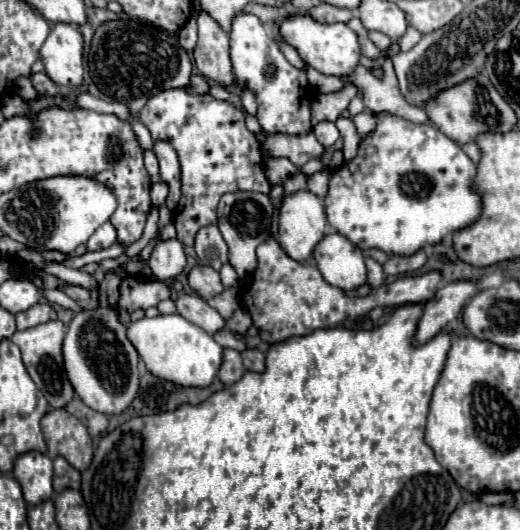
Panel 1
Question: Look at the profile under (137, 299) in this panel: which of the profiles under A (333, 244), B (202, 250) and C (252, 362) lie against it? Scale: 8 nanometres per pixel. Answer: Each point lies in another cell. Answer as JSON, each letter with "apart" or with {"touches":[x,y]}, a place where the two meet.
{"A":"apart","B":"apart","C":"apart"}

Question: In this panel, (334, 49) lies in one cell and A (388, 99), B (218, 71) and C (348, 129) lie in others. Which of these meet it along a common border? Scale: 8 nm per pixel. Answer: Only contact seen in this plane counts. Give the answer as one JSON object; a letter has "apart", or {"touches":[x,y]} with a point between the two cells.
{"A":{"touches":[351,72]},"B":"apart","C":"apart"}

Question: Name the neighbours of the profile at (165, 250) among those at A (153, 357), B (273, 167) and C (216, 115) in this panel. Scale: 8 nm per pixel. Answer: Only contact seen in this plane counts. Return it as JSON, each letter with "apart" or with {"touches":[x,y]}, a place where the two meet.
{"A":"apart","B":"apart","C":{"touches":[181,242]}}

